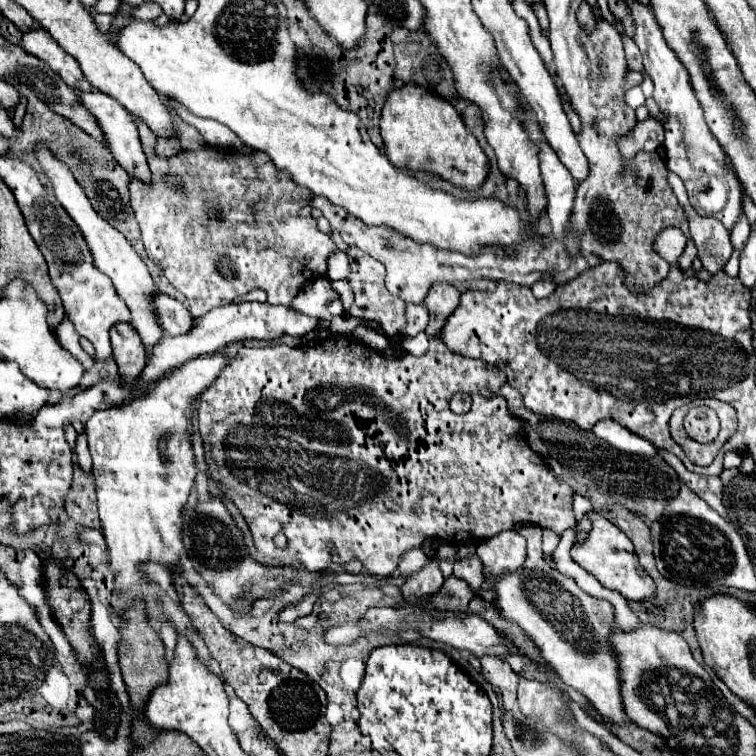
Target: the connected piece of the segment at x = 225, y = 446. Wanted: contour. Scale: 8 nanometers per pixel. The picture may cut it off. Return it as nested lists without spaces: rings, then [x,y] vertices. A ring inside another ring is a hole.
[[[331,336],[319,342],[317,346],[271,346],[271,348],[241,348],[237,356],[229,362],[227,370],[219,376],[215,386],[209,386],[201,394],[201,406],[199,406],[199,430],[205,444],[207,454],[207,472],[213,472],[213,478],[221,484],[223,492],[243,514],[249,532],[253,536],[257,552],[277,558],[283,562],[291,560],[291,564],[297,564],[309,572],[321,572],[327,570],[333,562],[331,550],[337,552],[341,558],[341,564],[357,558],[363,562],[365,572],[375,576],[391,576],[397,570],[399,556],[407,552],[413,546],[421,546],[425,538],[441,538],[449,544],[461,544],[465,540],[481,540],[491,538],[503,530],[513,530],[525,524],[533,524],[539,528],[547,528],[555,534],[565,532],[567,528],[575,528],[575,516],[571,510],[571,496],[573,488],[557,482],[553,472],[545,468],[539,454],[535,454],[527,446],[525,430],[515,420],[513,414],[507,410],[507,400],[499,394],[499,388],[505,384],[507,378],[503,378],[503,372],[499,368],[473,358],[463,358],[461,354],[455,354],[439,342],[439,338],[431,338],[431,346],[425,356],[413,356],[405,354],[399,358],[385,358],[383,354],[363,346],[355,338],[349,336]],[[489,388],[493,390],[491,398],[483,398],[481,390]],[[457,392],[467,392],[473,400],[473,406],[469,410],[469,416],[457,416],[449,408],[449,400]],[[277,532],[283,532],[289,538],[287,550],[277,550],[273,544],[273,536]]]

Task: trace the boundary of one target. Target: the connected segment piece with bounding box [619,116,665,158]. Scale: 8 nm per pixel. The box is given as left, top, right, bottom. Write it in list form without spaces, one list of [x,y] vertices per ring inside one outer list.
[[[647,116],[635,126],[631,136],[627,136],[619,144],[623,158],[633,158],[639,150],[657,150],[659,146],[663,146],[663,134],[663,124],[657,118]]]

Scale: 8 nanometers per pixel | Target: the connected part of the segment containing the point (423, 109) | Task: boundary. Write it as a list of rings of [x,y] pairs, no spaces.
[[[409,82],[389,90],[381,112],[381,136],[387,158],[399,168],[435,172],[467,190],[479,188],[487,178],[489,160],[483,154],[477,138],[467,132],[463,118],[445,98],[419,84]]]

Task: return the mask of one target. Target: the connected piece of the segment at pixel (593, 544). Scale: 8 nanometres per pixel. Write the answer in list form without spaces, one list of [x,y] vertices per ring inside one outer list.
[[[587,512],[587,516],[591,518],[593,528],[587,532],[583,542],[575,542],[571,546],[571,558],[581,568],[585,568],[589,574],[593,574],[605,588],[615,590],[629,600],[649,598],[655,592],[655,584],[651,582],[651,578],[643,570],[643,566],[639,564],[637,554],[633,550],[633,544],[629,542],[629,538],[623,532],[619,532],[619,528],[613,526],[599,512]]]

